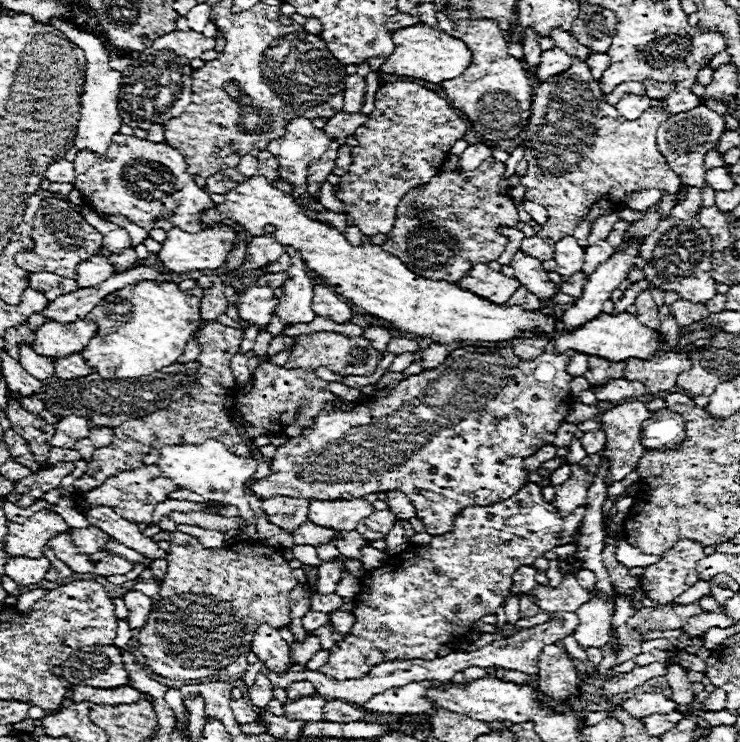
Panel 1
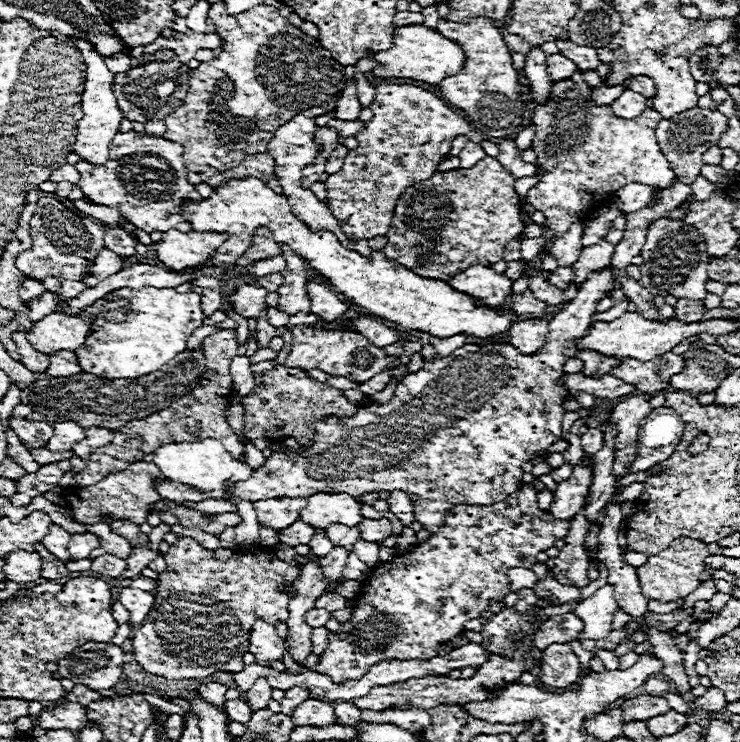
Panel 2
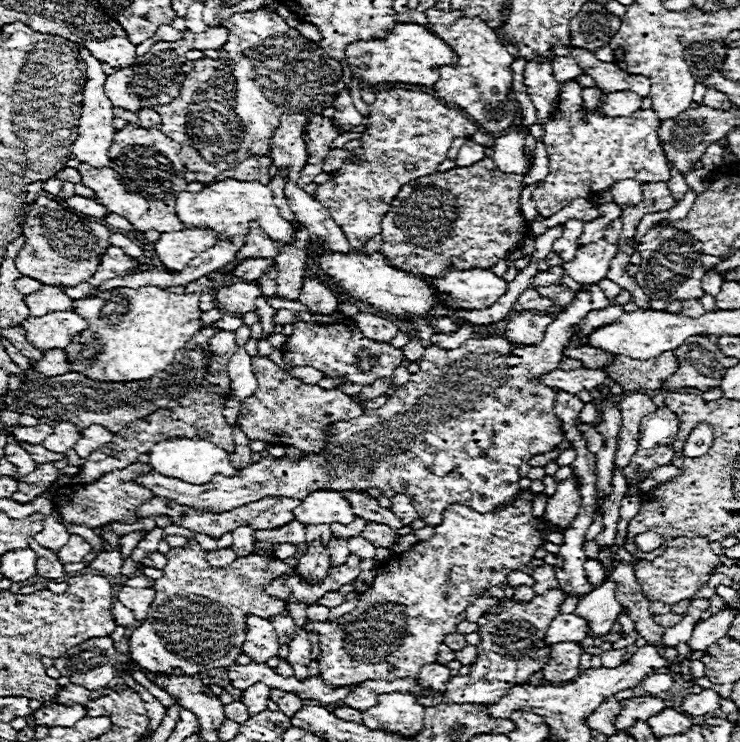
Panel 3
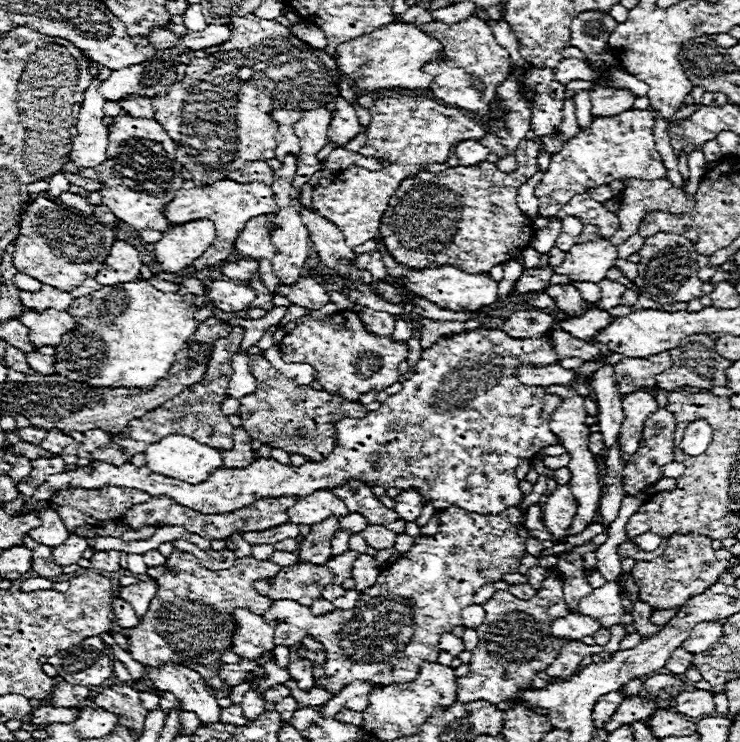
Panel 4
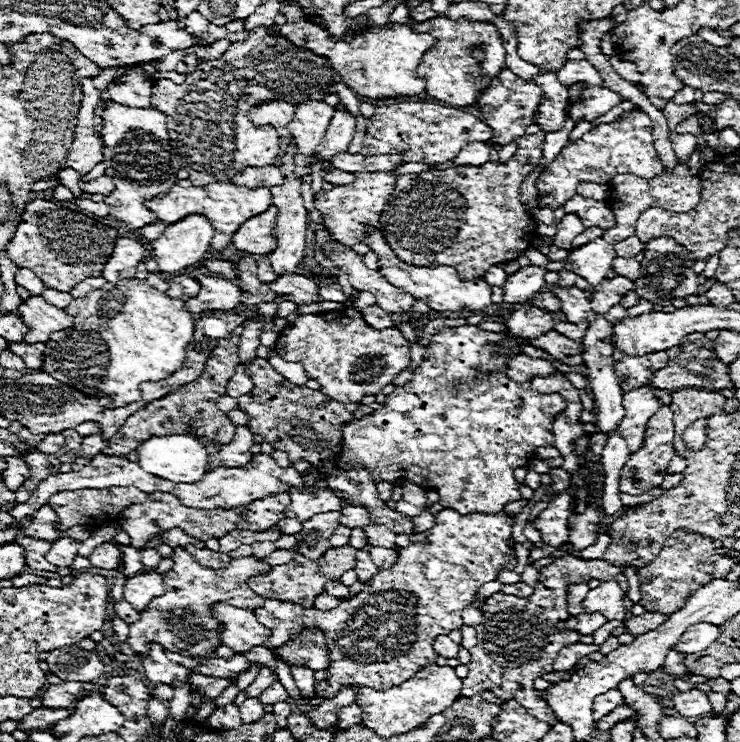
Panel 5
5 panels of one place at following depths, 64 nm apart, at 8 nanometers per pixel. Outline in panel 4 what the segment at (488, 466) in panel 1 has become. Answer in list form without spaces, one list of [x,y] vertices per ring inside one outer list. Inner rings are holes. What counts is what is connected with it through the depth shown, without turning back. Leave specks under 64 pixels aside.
[[[562,320],[552,324],[552,330],[546,332],[540,340],[512,340],[504,336],[500,330],[474,330],[460,332],[454,340],[438,340],[434,346],[422,352],[422,358],[414,366],[416,372],[404,382],[404,388],[392,396],[378,408],[368,412],[368,416],[360,420],[340,420],[336,424],[336,448],[322,462],[304,462],[302,466],[280,464],[274,458],[258,458],[246,468],[226,468],[216,470],[204,484],[184,484],[180,480],[156,476],[148,472],[148,468],[136,468],[134,464],[96,464],[90,474],[88,468],[78,468],[72,472],[60,472],[48,478],[24,504],[24,512],[32,510],[40,500],[50,500],[56,490],[70,488],[98,488],[102,484],[116,484],[126,488],[138,488],[148,492],[150,496],[168,496],[176,500],[176,504],[184,504],[198,512],[232,512],[236,508],[244,508],[260,498],[276,498],[276,496],[308,496],[322,488],[336,488],[346,484],[348,480],[362,480],[368,486],[390,486],[390,488],[416,488],[422,496],[422,504],[432,502],[434,510],[446,510],[450,506],[460,506],[468,512],[478,514],[498,514],[512,504],[518,504],[524,494],[518,488],[516,466],[532,460],[542,448],[558,444],[558,436],[550,430],[550,416],[560,404],[558,396],[546,394],[542,386],[528,386],[516,378],[518,364],[556,364],[558,356],[552,352],[550,334],[560,330]]]

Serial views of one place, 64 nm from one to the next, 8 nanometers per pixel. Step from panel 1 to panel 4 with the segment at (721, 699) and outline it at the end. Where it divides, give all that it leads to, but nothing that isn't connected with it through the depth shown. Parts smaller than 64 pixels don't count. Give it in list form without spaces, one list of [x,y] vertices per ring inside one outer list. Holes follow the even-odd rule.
[[[708,690],[682,692],[674,700],[676,700],[676,710],[690,718],[700,718],[700,716],[712,714],[716,710],[714,692],[708,692]]]

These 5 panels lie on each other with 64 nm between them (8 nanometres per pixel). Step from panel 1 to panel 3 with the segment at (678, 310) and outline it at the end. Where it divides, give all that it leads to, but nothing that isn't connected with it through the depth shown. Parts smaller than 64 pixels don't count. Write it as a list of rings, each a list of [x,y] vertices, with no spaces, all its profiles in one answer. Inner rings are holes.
[[[684,300],[682,308],[680,308],[680,314],[684,314],[684,316],[702,316],[704,308],[702,308],[700,300]]]

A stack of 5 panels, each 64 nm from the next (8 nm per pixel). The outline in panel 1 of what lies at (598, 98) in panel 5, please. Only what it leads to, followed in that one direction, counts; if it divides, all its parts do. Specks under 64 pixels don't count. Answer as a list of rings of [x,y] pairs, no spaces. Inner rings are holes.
[[[624,94],[624,98],[616,104],[620,114],[628,120],[636,120],[650,106],[652,106],[652,100],[648,96],[636,96],[636,94]]]

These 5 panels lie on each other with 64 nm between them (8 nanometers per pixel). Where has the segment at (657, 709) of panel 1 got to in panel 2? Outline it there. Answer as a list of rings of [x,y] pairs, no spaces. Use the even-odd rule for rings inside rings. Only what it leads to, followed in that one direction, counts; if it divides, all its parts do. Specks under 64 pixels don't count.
[[[640,694],[640,696],[636,696],[632,700],[626,700],[622,704],[624,722],[630,722],[630,720],[648,720],[648,718],[664,714],[668,710],[670,710],[670,706],[668,706],[666,698],[652,696],[652,694]]]

